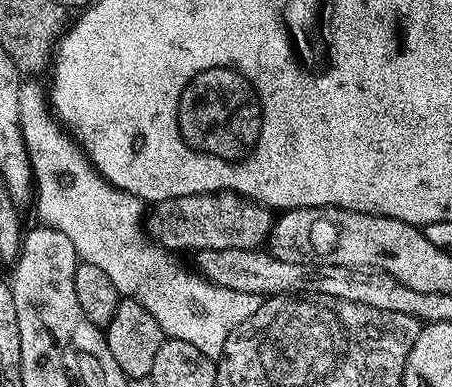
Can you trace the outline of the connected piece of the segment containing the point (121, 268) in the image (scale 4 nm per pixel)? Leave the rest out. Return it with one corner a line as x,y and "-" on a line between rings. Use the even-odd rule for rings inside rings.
27,79
21,85
21,131
37,190
33,206
43,220
40,222
46,228
61,231
61,235
69,235
80,262
101,267
113,279
113,287
117,287
119,294
143,304
152,313
164,338
193,343
197,351
212,359
222,357
225,339
257,311
261,298
255,293
217,287
194,272
182,273
171,258
174,256
145,236
144,202
104,181
83,150
53,120
48,94
35,81
38,80

